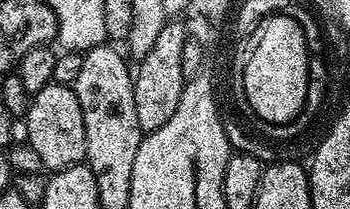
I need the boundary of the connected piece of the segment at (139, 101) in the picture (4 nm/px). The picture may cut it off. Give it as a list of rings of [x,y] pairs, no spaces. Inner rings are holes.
[[[169,19],[165,27],[161,27],[149,55],[145,55],[145,59],[138,62],[134,70],[133,104],[137,107],[139,129],[145,135],[157,131],[157,127],[165,127],[165,123],[173,119],[173,111],[177,111],[177,103],[181,103],[181,91],[185,84],[181,71],[181,53],[187,39],[188,33],[184,22],[179,19]]]

